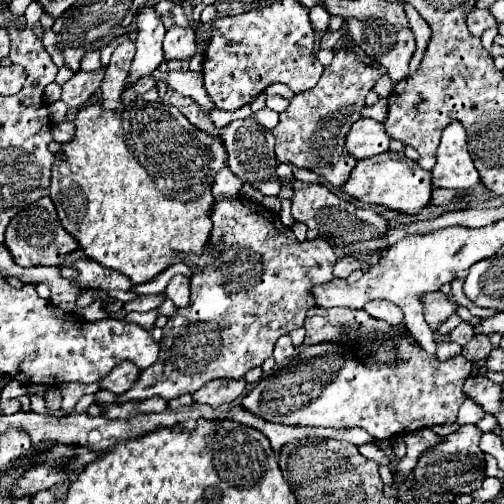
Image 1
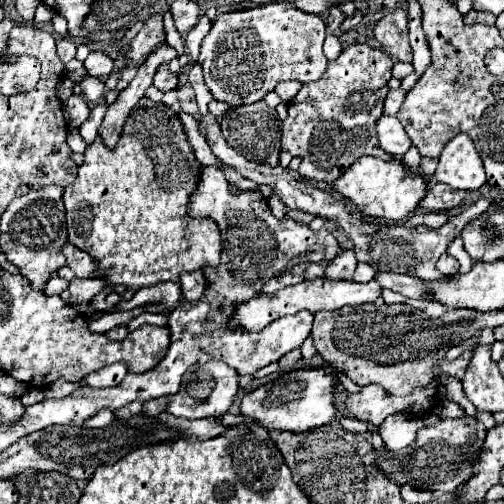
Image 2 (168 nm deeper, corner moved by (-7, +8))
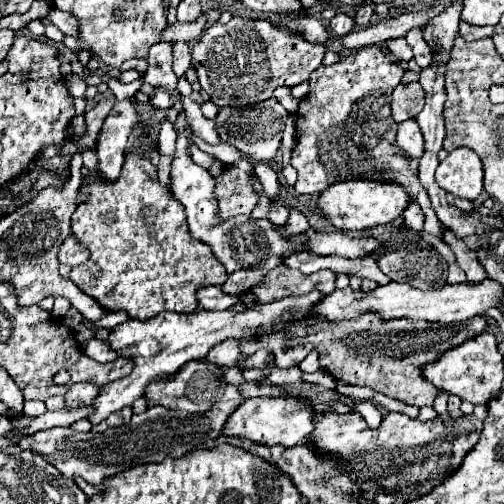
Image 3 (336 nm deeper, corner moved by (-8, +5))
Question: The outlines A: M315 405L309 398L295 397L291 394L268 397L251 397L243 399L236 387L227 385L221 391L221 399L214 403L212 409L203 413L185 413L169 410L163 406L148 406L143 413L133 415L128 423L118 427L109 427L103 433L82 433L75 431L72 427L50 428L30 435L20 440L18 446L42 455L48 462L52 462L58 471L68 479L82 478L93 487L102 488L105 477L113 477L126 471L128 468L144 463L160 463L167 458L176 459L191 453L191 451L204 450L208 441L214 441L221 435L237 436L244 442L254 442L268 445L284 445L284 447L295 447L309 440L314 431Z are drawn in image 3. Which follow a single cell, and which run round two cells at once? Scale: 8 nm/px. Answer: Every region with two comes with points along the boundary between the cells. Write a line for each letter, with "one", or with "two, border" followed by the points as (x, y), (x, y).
A: two, border (244, 401), (227, 417), (221, 430), (222, 434)

